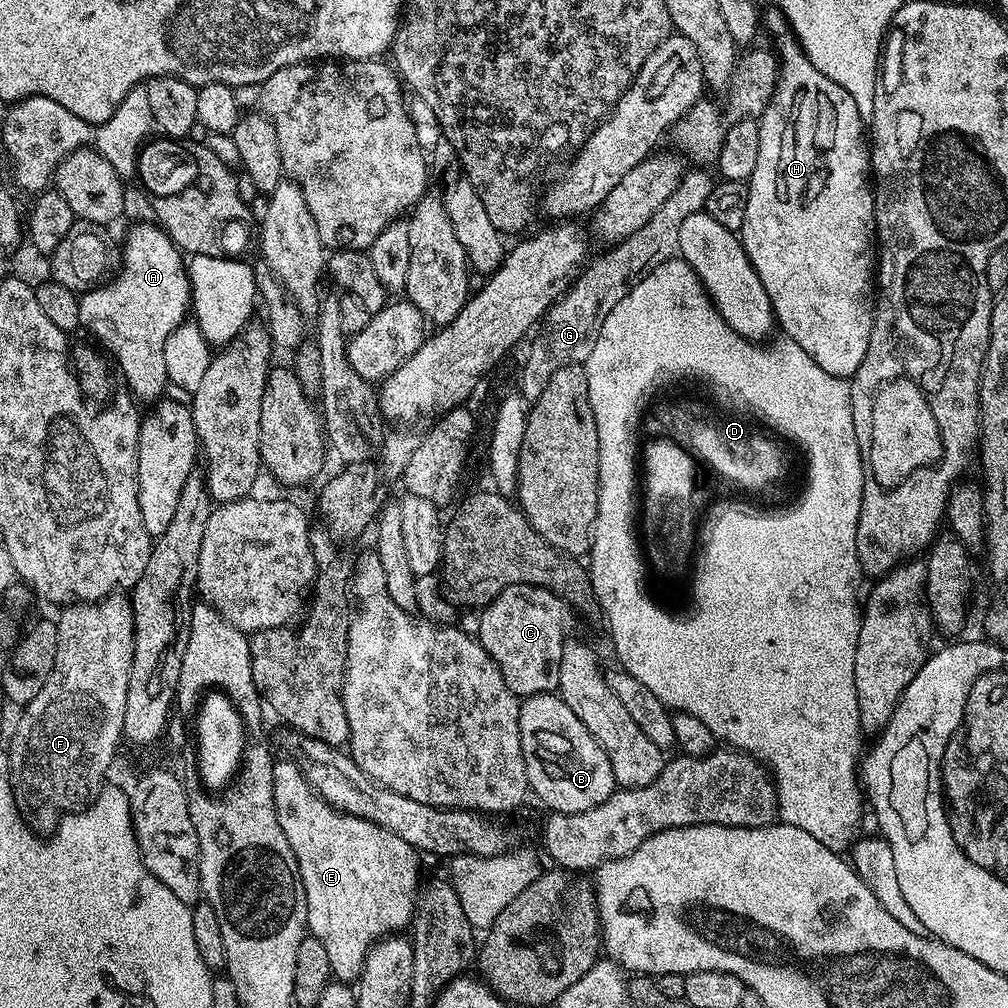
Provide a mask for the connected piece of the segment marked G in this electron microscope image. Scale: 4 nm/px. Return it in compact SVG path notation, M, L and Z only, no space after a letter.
M692 171L680 181L674 194L670 194L670 198L662 202L654 218L650 218L650 222L646 222L642 230L630 234L630 238L620 244L611 245L605 251L608 252L605 256L598 257L596 261L593 259L577 275L568 291L548 309L538 331L531 337L532 345L529 346L528 353L524 356L524 365L520 368L518 391L525 401L536 400L538 394L546 390L546 382L550 382L550 378L554 378L555 372L562 370L562 366L587 362L590 350L594 350L594 342L598 342L598 330L602 330L602 322L606 322L606 314L610 314L610 310L614 310L614 306L618 306L618 302L622 302L622 298L626 298L626 294L630 294L630 290L634 290L634 286L638 286L638 282L642 282L646 274L658 270L662 262L677 255L682 222L686 222L690 214L703 209L714 183L713 177L704 173L707 171Z

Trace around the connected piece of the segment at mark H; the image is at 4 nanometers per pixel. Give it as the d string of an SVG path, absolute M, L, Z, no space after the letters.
M778 10L764 12L762 28L764 32L768 31L776 39L774 52L778 57L778 79L770 102L764 107L763 114L758 118L760 125L758 130L758 166L754 166L754 174L746 182L748 186L746 222L742 222L742 230L738 234L740 243L743 244L762 286L766 286L766 294L772 303L772 315L779 331L781 328L784 331L781 333L787 339L798 342L798 346L802 346L802 350L806 350L806 354L810 354L810 358L814 358L814 362L818 362L818 366L822 366L822 370L826 370L826 374L851 378L858 370L858 366L862 366L862 358L866 358L866 346L870 346L870 330L872 329L874 311L874 269L878 264L876 198L874 184L870 179L870 144L866 139L866 124L858 114L858 106L854 106L854 98L850 98L850 94L846 94L846 90L842 90L842 86L838 86L836 82L830 82L830 78L826 78L814 66L814 62L810 62L810 58L806 58L806 54L800 50L800 44L792 35L788 21L784 19L783 14Z

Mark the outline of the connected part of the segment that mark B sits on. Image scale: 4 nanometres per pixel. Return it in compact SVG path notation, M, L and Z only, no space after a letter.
M556 694L543 696L530 696L521 703L520 717L518 718L518 730L522 738L522 758L526 762L526 774L528 786L533 797L537 796L546 807L552 808L553 813L581 812L590 810L615 792L618 785L614 778L614 770L610 770L610 758L606 758L606 750L582 726L582 718L566 706L566 702Z

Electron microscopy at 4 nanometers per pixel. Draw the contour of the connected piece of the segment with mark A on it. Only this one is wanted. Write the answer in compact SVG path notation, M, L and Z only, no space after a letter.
M132 224L129 229L128 237L122 240L122 271L111 282L80 296L80 328L89 328L112 351L111 359L120 363L120 372L128 383L127 391L137 401L156 402L165 395L164 388L169 387L164 361L166 338L170 338L179 324L185 323L190 312L188 269L181 249L167 231L156 224Z

